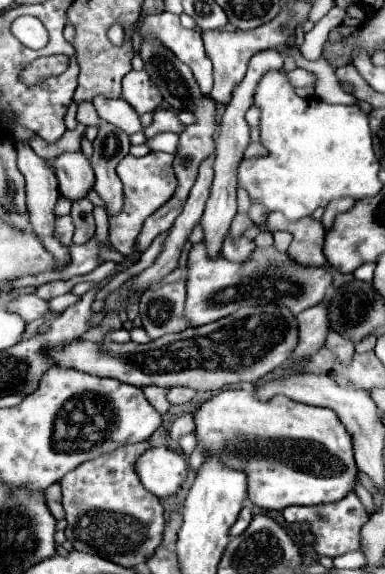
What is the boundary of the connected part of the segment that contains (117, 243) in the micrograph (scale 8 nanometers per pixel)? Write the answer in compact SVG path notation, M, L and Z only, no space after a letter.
M150 152L142 158L128 154L118 164L116 172L124 184L124 206L120 214L114 214L112 218L108 218L108 228L110 228L110 242L122 256L130 256L136 252L136 238L140 234L144 220L174 196L178 180L172 170L172 158L174 156L166 152Z

